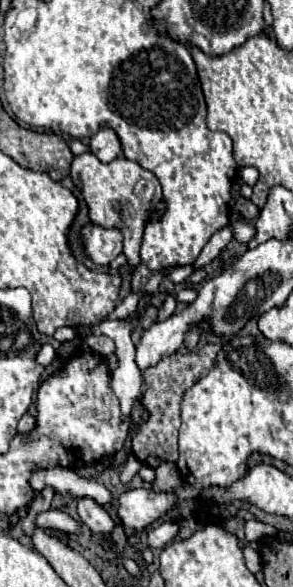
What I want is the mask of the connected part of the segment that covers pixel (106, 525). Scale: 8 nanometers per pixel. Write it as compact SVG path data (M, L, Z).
M80 499L78 501L78 515L88 525L92 535L108 537L114 529L114 521L110 519L110 515L92 499Z

